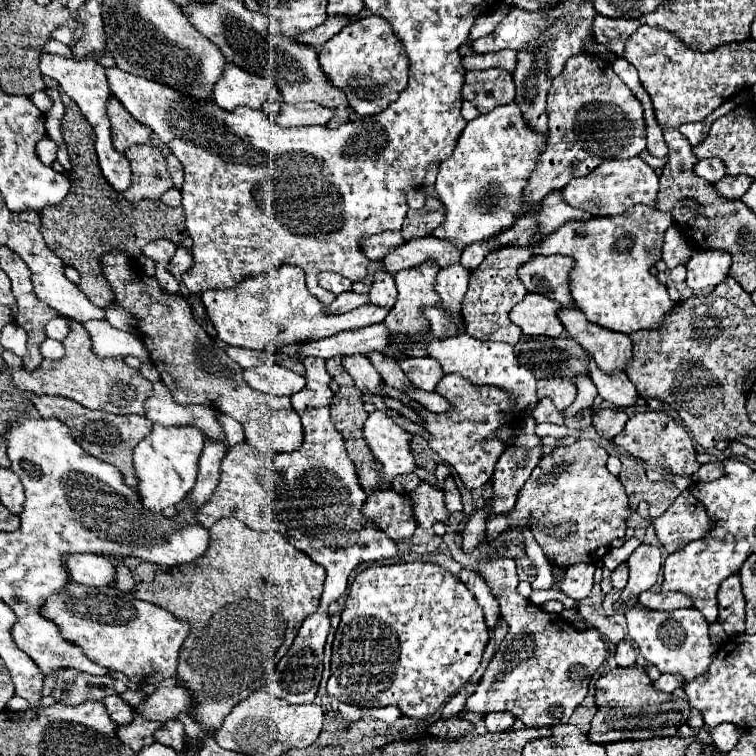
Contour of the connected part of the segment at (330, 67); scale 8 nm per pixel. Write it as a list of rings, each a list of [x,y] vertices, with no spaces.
[[[367,15],[343,27],[329,43],[323,45],[323,51],[319,51],[319,65],[333,87],[347,95],[347,101],[357,115],[381,113],[407,85],[409,59],[399,45],[393,27],[377,15]]]

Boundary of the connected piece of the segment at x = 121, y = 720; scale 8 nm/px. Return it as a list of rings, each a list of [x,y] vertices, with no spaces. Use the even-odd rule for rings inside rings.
[[[111,695],[103,701],[109,717],[113,717],[113,721],[117,725],[129,725],[133,721],[133,709],[119,697],[119,695]]]

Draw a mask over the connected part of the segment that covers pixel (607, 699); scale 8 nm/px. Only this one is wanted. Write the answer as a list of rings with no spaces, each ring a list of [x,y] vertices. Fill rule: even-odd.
[[[617,667],[607,675],[599,677],[595,689],[597,713],[591,721],[589,741],[597,745],[675,735],[677,729],[687,723],[691,713],[691,707],[685,699],[679,699],[673,693],[653,689],[653,681],[643,667]]]

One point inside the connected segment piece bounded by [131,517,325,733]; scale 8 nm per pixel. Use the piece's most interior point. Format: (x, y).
(245, 599)

